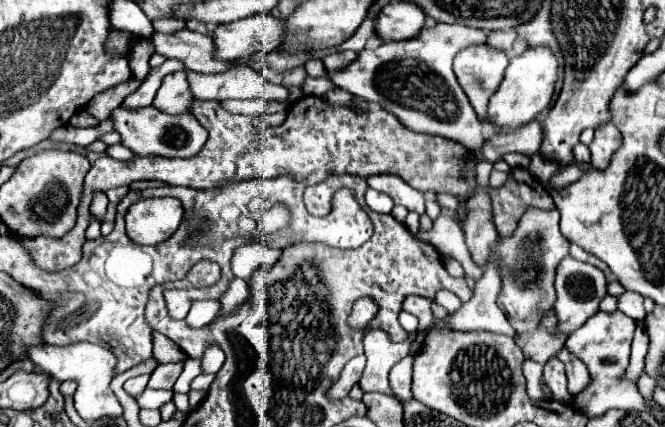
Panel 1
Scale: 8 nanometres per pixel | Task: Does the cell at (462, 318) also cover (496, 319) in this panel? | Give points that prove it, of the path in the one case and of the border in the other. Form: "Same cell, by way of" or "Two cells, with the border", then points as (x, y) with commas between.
Same cell, by way of (479, 320)

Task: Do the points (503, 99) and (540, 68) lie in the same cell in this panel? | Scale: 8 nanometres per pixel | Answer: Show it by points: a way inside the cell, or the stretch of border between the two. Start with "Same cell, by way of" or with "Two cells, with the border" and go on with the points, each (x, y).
Same cell, by way of (520, 81)

